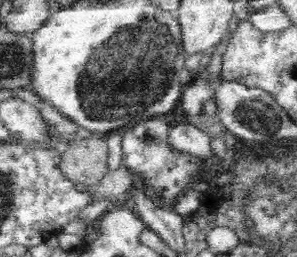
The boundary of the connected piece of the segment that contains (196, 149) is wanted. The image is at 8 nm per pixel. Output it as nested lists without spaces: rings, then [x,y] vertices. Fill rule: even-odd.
[[[172,122],[168,131],[167,143],[171,150],[188,156],[196,156],[202,160],[212,157],[210,139],[205,132],[198,130],[193,124]]]

